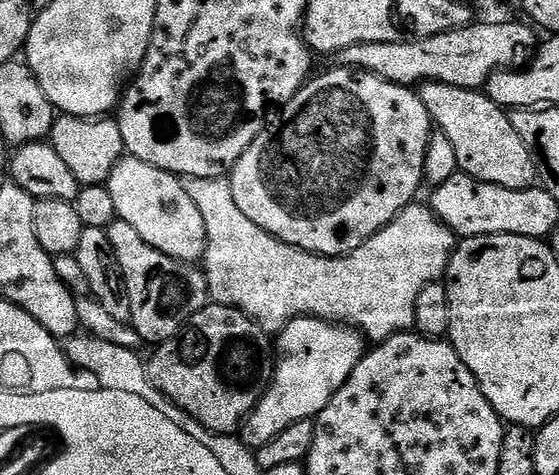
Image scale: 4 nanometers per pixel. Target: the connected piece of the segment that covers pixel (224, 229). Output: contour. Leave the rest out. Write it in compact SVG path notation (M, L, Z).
M227 177L185 178L183 184L186 196L198 204L198 212L202 212L202 220L206 224L206 252L202 269L208 276L209 299L215 305L233 306L235 310L240 310L247 318L253 318L270 336L279 335L285 324L295 318L324 318L327 322L351 326L376 344L411 331L414 327L414 304L418 304L422 288L445 277L448 261L458 245L456 235L446 228L446 224L442 224L431 205L413 204L377 234L370 236L362 248L343 254L341 258L322 258L319 254L294 248L258 228L254 220L246 220L238 204L234 204L234 192Z

